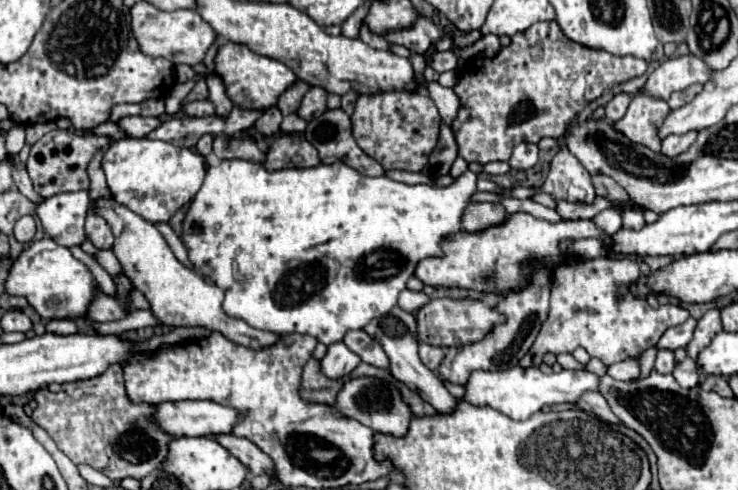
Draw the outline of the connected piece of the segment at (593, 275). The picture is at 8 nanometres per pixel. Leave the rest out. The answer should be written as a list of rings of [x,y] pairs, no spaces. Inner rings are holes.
[[[598,257],[574,267],[560,267],[552,287],[548,319],[542,323],[538,337],[530,347],[534,365],[540,365],[546,353],[572,353],[576,347],[584,347],[604,365],[612,365],[654,347],[668,327],[680,325],[690,317],[688,311],[680,305],[662,305],[652,309],[646,301],[634,299],[632,295],[618,299],[618,285],[628,285],[636,281],[638,275],[638,261],[628,257],[622,261]]]

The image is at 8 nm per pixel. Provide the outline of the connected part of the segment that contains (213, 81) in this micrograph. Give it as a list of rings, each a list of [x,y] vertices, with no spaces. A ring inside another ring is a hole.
[[[210,73],[206,77],[206,83],[208,83],[208,89],[210,89],[210,101],[216,107],[216,115],[226,119],[226,115],[232,111],[232,101],[228,99],[228,95],[224,91],[224,83],[214,73]]]

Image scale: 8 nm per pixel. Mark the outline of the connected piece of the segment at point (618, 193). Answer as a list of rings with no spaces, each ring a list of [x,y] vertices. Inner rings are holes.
[[[592,175],[592,181],[594,181],[594,187],[596,187],[596,195],[604,197],[604,199],[610,199],[610,203],[614,203],[614,209],[618,213],[624,213],[628,209],[644,213],[644,209],[640,205],[636,205],[630,199],[630,195],[614,179],[610,179],[606,175]],[[626,203],[634,203],[634,207],[626,207]]]

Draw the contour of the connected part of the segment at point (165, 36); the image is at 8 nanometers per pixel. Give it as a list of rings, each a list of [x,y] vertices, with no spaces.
[[[138,1],[130,9],[130,25],[134,37],[138,39],[138,47],[142,53],[150,57],[164,57],[170,59],[174,65],[196,65],[202,63],[208,47],[214,43],[216,33],[214,29],[198,15],[194,9],[178,9],[178,11],[162,11],[146,1]]]

